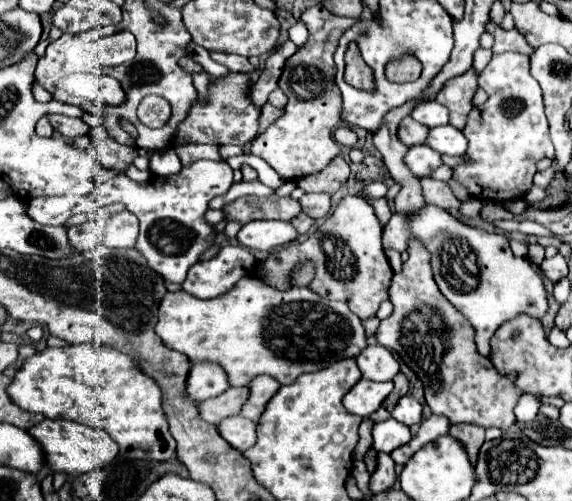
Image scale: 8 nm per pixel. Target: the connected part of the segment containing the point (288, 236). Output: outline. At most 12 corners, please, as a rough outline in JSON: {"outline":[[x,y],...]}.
{"outline":[[247,222],[237,240],[249,250],[275,250],[299,236],[291,222]]}

